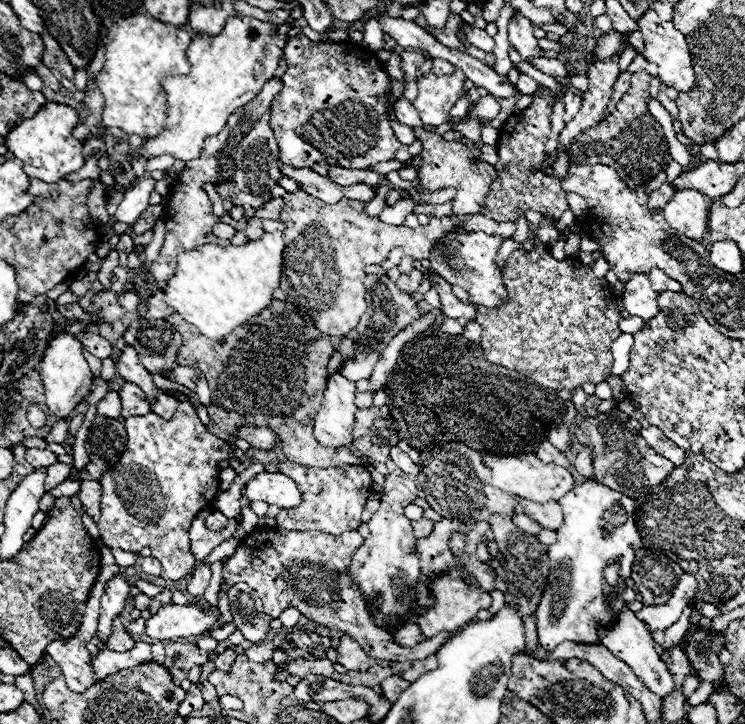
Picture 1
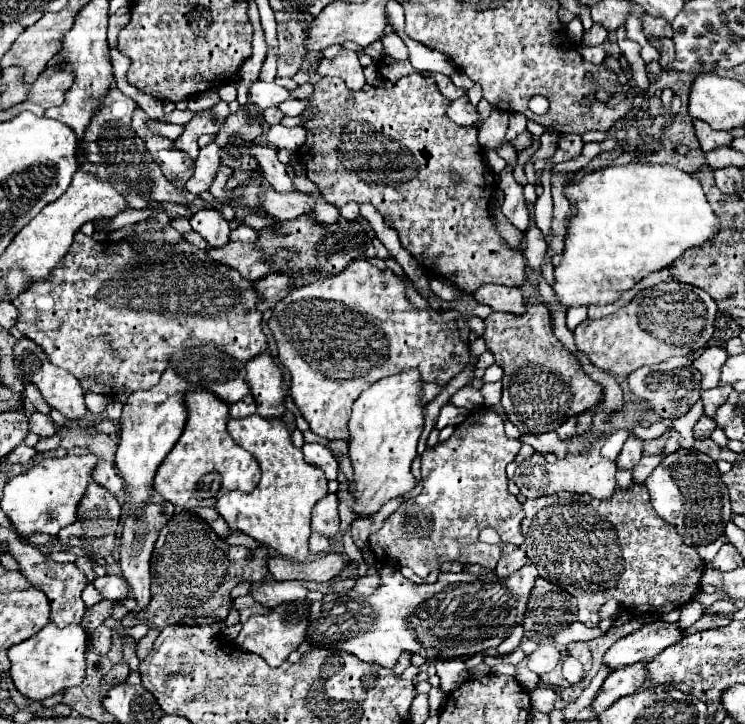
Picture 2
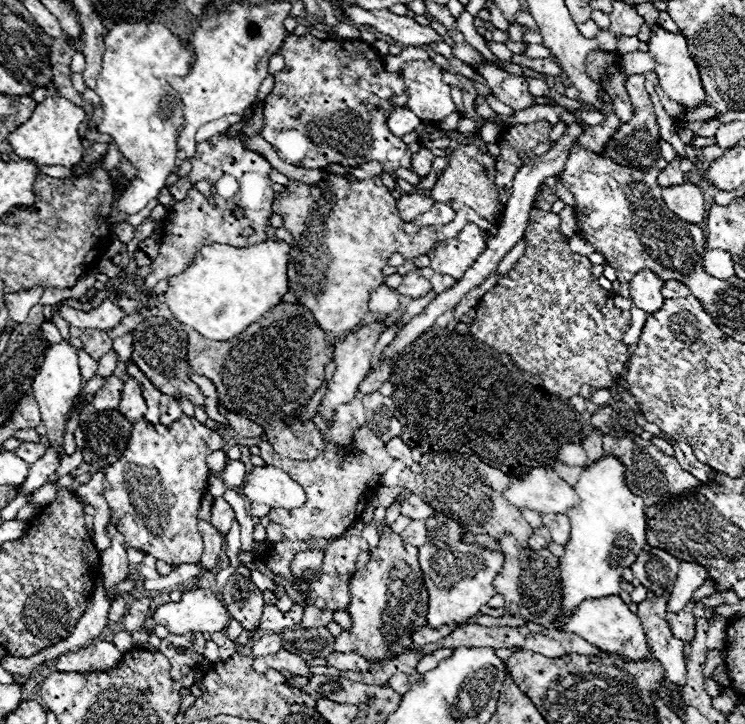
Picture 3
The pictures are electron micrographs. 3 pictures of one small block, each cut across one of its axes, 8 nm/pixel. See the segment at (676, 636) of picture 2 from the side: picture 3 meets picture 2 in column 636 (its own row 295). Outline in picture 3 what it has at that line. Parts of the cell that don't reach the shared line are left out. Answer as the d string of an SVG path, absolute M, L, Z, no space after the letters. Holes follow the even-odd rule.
M642 270L630 280L630 300L634 302L634 306L652 314L664 304L664 296L660 294L662 284L664 280L660 280L654 272Z

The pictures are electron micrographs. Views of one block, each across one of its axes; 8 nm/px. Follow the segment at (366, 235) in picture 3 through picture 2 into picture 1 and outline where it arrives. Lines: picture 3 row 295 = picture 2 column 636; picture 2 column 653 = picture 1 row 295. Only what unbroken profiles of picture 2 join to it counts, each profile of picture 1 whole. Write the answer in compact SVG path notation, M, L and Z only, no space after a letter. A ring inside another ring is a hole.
M304 190L286 192L282 196L282 200L284 200L284 208L280 210L280 222L286 224L286 230L284 230L286 256L284 256L284 276L282 276L280 288L286 292L288 302L306 310L310 314L314 326L328 336L348 336L356 328L360 316L366 312L366 300L364 300L366 272L364 272L364 268L370 264L382 264L392 248L402 246L402 250L416 260L429 259L434 242L440 240L440 236L452 232L456 226L464 226L466 230L482 230L486 234L500 234L502 238L510 238L512 232L516 230L516 222L498 224L482 214L450 216L450 218L442 218L442 220L432 218L432 222L428 226L410 230L406 226L384 224L378 216L368 216L364 212L364 206L366 206L364 202L350 200L350 202L324 204L324 202L312 198L310 194L306 194Z

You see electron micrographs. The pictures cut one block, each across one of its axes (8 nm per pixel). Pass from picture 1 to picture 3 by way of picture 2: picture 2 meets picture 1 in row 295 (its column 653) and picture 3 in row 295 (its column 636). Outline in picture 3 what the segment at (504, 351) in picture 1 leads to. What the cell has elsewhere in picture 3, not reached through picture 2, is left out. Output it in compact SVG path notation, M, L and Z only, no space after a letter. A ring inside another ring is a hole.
M532 210L524 232L528 246L512 270L508 270L508 274L502 276L498 284L478 302L476 320L470 326L470 334L496 352L510 356L520 370L538 376L544 382L544 388L556 390L556 394L570 398L578 394L582 384L588 384L596 390L616 386L612 378L614 374L624 372L630 358L628 346L622 342L624 330L630 326L630 312L622 312L614 306L612 294L604 290L590 274L590 260L586 256L574 254L568 248L568 242L562 240L558 228L558 214Z

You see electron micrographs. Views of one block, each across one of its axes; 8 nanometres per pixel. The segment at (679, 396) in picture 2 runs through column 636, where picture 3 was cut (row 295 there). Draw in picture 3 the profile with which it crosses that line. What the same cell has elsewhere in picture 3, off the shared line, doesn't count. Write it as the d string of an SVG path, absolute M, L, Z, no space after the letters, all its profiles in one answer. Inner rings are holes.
M386 284L378 286L376 290L370 292L370 302L368 302L368 310L378 316L378 318L388 318L392 312L396 312L400 308L398 296L394 290L390 290Z

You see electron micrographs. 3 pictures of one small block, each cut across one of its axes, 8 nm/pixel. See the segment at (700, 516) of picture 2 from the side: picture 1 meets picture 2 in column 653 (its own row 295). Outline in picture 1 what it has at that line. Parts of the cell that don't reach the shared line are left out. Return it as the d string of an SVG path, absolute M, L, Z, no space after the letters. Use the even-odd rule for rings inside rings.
M468 232L468 234L446 234L442 236L430 254L432 270L442 276L452 286L462 286L470 292L474 304L482 304L486 308L498 306L506 300L506 288L502 284L502 270L494 266L494 256L504 242L502 236L488 236L484 232Z

